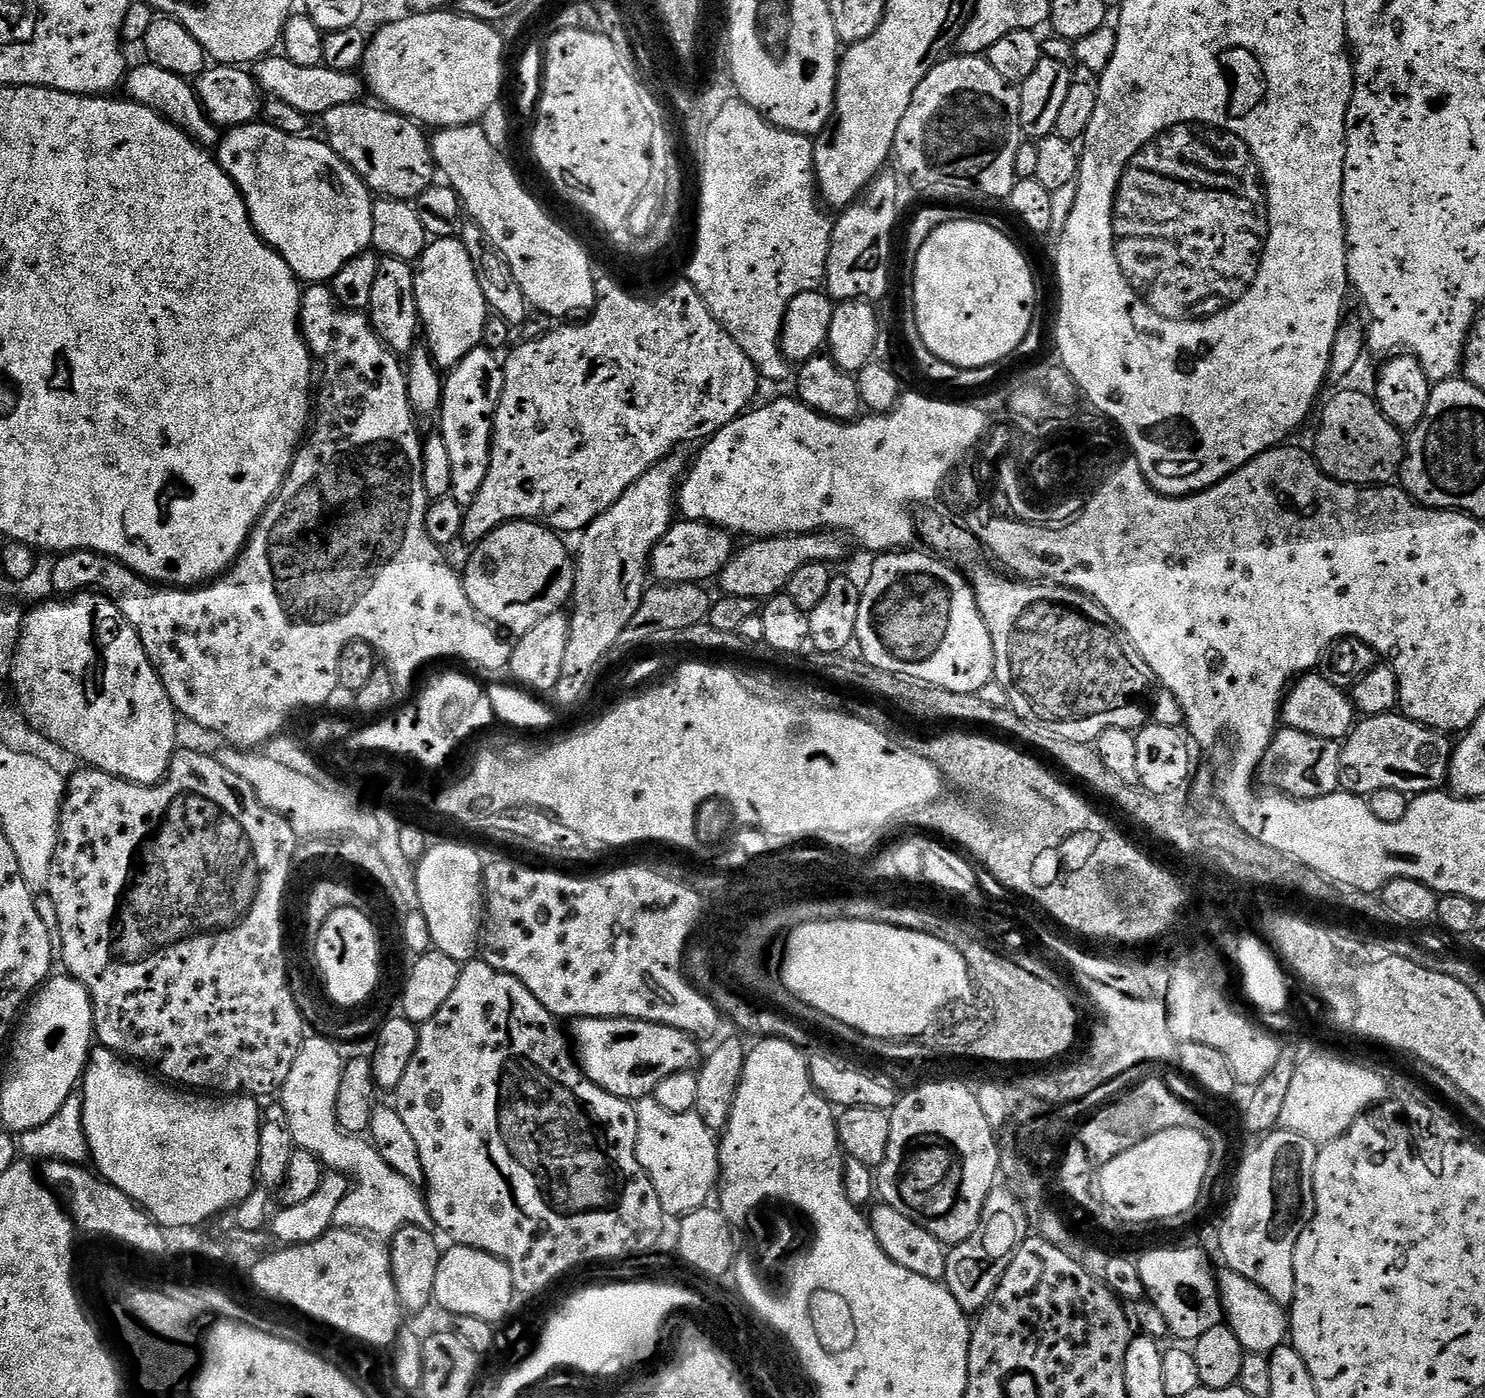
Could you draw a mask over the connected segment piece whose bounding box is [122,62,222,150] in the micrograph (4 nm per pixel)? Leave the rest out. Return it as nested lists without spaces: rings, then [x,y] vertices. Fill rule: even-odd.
[[[143,62],[136,69],[127,73],[122,88],[127,99],[133,100],[135,104],[146,106],[154,110],[160,116],[164,116],[174,126],[178,126],[195,140],[202,148],[215,149],[220,142],[222,132],[215,122],[204,112],[204,107],[196,96],[196,89],[193,81],[187,76],[170,74],[170,70],[162,70],[162,66],[151,62]]]

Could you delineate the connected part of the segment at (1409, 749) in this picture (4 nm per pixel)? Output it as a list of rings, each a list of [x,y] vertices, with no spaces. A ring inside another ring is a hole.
[[[1403,714],[1365,716],[1341,743],[1340,788],[1349,796],[1361,798],[1371,798],[1378,790],[1435,793],[1435,788],[1443,789],[1448,783],[1453,747],[1445,733],[1423,728]]]

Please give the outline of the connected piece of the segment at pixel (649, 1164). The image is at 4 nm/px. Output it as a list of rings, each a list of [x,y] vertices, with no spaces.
[[[654,1098],[637,1100],[635,1106],[638,1118],[636,1157],[652,1180],[654,1190],[662,1202],[665,1217],[683,1218],[689,1216],[694,1210],[705,1207],[711,1201],[708,1200],[711,1196],[713,1199],[720,1179],[720,1150],[713,1129],[708,1128],[706,1122],[702,1122],[702,1118],[695,1110],[682,1114],[670,1114],[670,1110],[658,1106]]]

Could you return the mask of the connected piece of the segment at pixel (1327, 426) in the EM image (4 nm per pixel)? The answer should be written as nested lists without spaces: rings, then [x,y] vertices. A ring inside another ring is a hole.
[[[1340,392],[1328,405],[1324,408],[1324,417],[1321,418],[1320,424],[1324,429],[1316,436],[1316,448],[1314,447],[1314,455],[1316,463],[1327,474],[1333,476],[1335,480],[1339,480],[1342,484],[1355,484],[1357,486],[1388,486],[1393,483],[1392,480],[1401,475],[1402,465],[1404,463],[1404,453],[1406,451],[1406,440],[1399,428],[1394,427],[1391,422],[1380,413],[1380,407],[1376,405],[1375,399],[1371,395],[1368,396],[1364,392]]]

